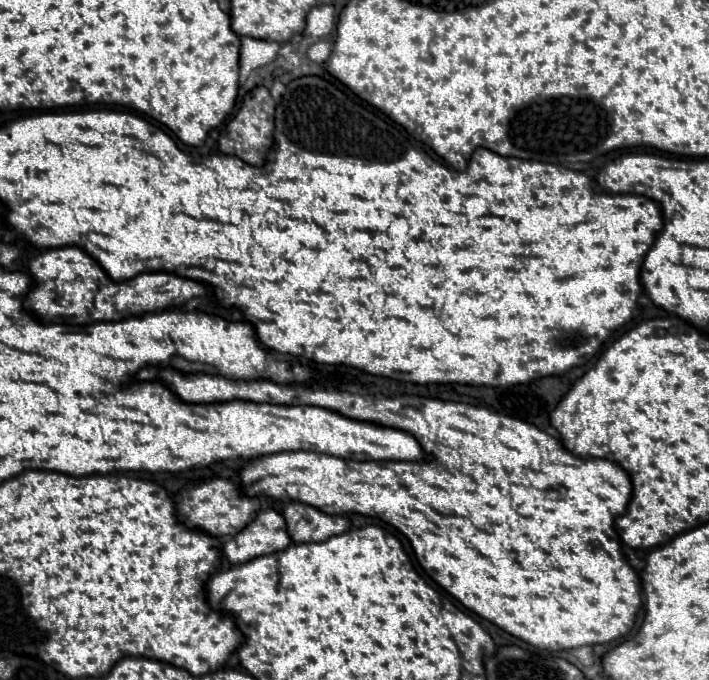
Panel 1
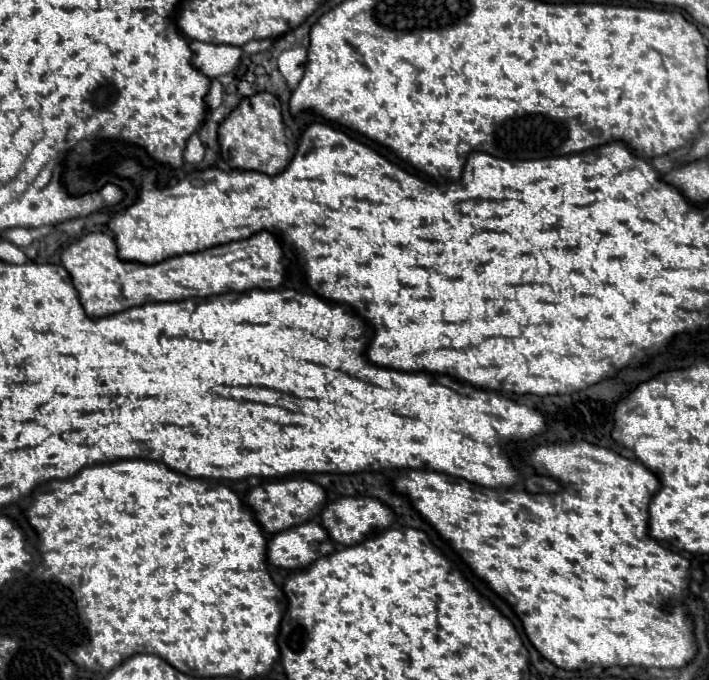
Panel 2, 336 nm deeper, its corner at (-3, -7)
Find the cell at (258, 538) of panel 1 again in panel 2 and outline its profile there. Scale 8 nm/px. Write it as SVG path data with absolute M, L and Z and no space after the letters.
M309 520L271 536L267 540L267 562L285 570L307 568L307 564L313 564L319 556L327 556L333 550L335 544L325 528Z

